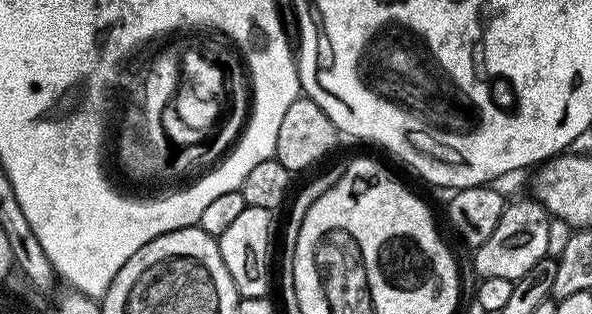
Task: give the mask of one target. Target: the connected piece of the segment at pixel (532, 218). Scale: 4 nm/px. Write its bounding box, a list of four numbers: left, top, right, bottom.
[472,198,551,281]

